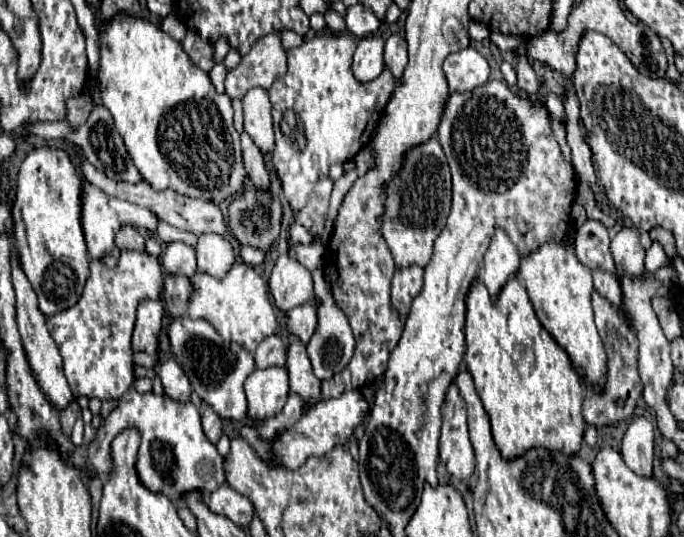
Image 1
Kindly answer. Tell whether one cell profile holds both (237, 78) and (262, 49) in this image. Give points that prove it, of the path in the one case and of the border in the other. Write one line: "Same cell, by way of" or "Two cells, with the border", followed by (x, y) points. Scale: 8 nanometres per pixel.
Same cell, by way of (246, 62)

